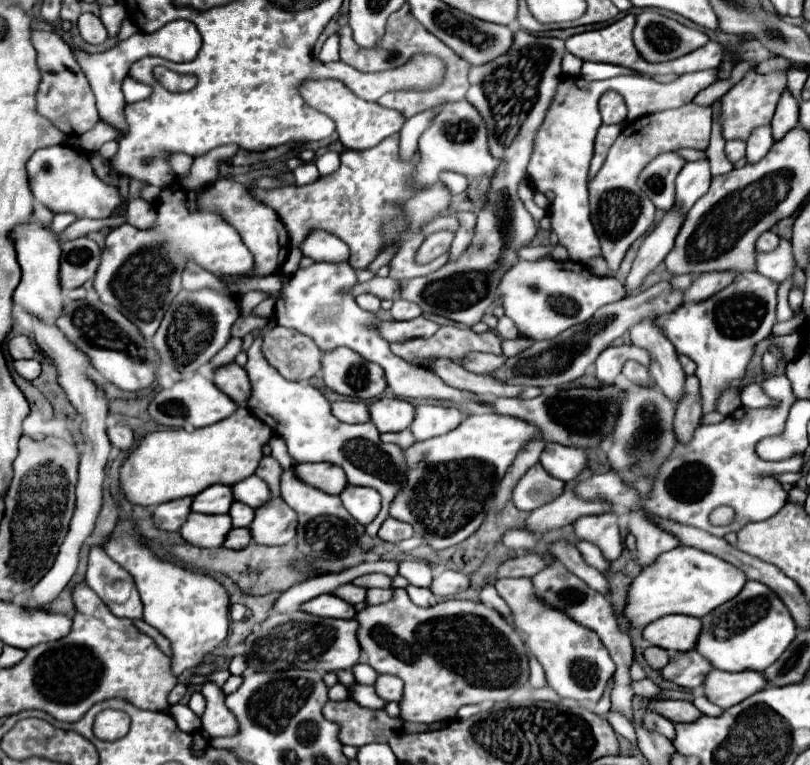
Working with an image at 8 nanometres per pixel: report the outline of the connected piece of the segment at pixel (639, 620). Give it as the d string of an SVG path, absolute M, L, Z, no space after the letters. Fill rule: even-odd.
M677 546L659 556L659 560L641 570L627 588L623 616L633 628L645 628L649 622L667 614L687 614L701 618L719 604L731 600L745 586L747 576L729 562L689 546Z

